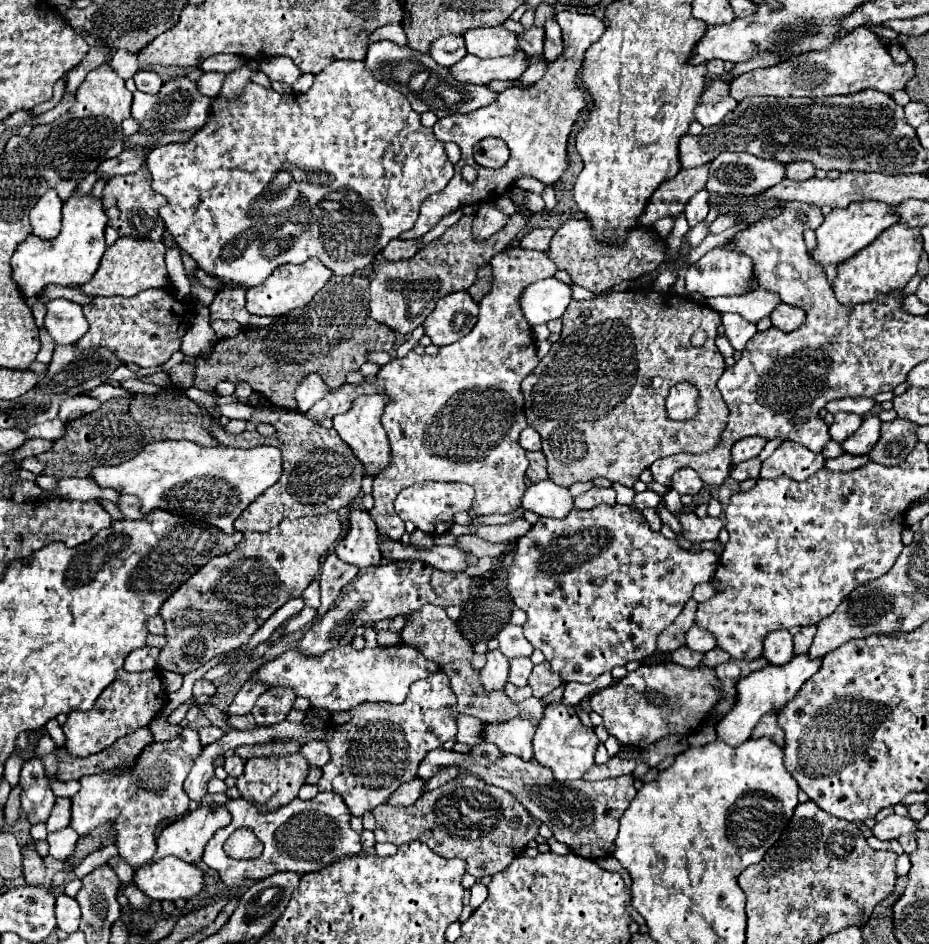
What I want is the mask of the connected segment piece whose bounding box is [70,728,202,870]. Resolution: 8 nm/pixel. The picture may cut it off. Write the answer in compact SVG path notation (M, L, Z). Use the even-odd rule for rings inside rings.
M182 728L180 734L168 742L152 742L136 758L134 768L126 772L102 772L80 778L80 792L72 798L72 822L80 836L88 836L96 826L110 824L116 830L118 856L132 866L142 868L152 862L156 854L156 828L164 820L176 820L188 812L188 794L184 792L184 780L202 752L198 732Z

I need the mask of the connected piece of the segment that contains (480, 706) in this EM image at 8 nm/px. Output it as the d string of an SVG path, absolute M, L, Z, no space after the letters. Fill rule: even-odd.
M424 604L416 616L408 616L404 628L402 628L402 642L406 646L416 648L422 656L428 656L428 660L436 660L440 664L440 670L450 676L450 684L454 694L458 696L458 712L460 714L470 714L480 718L484 724L492 722L502 722L502 720L512 720L512 718L528 718L532 724L540 724L544 718L544 700L540 698L526 698L524 702L514 702L508 698L504 690L496 692L484 692L484 686L480 684L480 670L472 668L472 658L474 658L474 648L472 644L460 634L458 626L454 620L450 620L444 612L444 608L436 608L434 604Z

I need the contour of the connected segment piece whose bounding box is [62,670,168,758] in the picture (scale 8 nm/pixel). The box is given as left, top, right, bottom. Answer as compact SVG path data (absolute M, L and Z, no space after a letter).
M148 670L136 674L136 682L126 682L122 678L116 678L102 694L100 700L96 700L96 708L88 712L70 712L64 728L66 734L66 752L70 752L76 758L84 758L90 754L96 754L104 748L108 748L118 738L126 736L128 732L134 732L136 728L146 726L154 716L158 716L166 704L166 690L160 680L158 670Z

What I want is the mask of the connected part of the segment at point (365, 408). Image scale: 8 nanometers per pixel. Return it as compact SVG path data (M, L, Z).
M370 394L370 396L358 396L352 402L352 408L344 414L334 416L334 428L336 432L342 436L342 440L354 450L356 458L364 464L364 470L368 474L380 474L382 468L390 462L390 446L388 446L388 438L386 432L380 424L380 416L384 414L388 396L384 394Z

